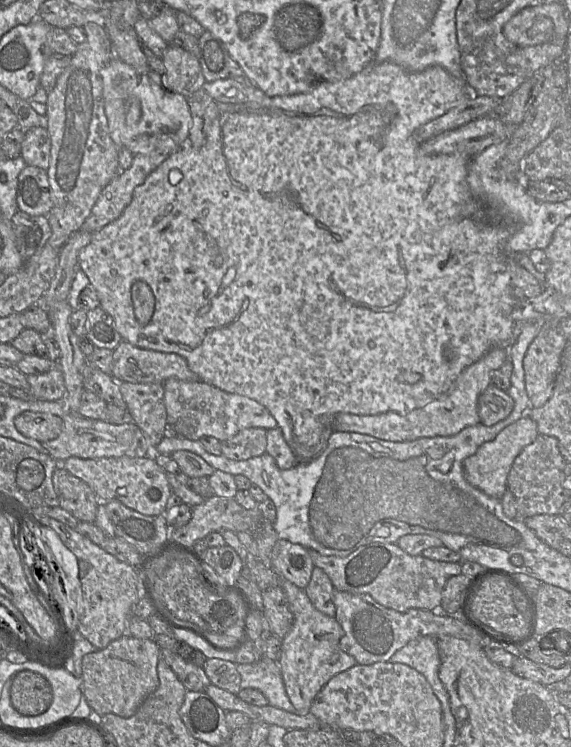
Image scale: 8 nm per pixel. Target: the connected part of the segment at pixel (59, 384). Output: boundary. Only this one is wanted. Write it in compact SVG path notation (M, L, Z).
M58 364L45 373L26 375L29 393L35 400L57 401L65 397L65 384Z

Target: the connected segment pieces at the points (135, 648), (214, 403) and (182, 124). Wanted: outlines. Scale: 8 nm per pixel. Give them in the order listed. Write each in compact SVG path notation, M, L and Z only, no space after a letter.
M128 635L82 658L84 695L93 713L99 718L115 714L122 718L133 716L143 701L159 686L157 664L161 650L153 639L139 639Z
M170 378L163 382L163 390L169 434L190 440L212 436L222 442L247 428L270 430L277 427L274 416L254 399L224 391L201 380L191 382Z
M113 56L104 82L103 98L108 129L118 149L127 148L133 155L153 151L172 154L185 147L191 126L187 98L167 89L164 76L148 65L132 67Z

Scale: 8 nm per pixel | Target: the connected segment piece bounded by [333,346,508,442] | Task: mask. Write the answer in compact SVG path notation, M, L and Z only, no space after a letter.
M493 347L481 359L468 366L460 374L450 391L424 407L406 414L395 412L376 415L340 413L334 418L334 431L355 432L391 442L413 441L427 437L454 436L467 427L480 424L478 398L491 385L493 372L499 370L507 359L508 349L506 347Z

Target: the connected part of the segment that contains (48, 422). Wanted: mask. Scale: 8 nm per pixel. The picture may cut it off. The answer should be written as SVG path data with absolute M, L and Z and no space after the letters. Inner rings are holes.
M24 411L14 419L14 425L23 436L46 442L59 436L63 420L53 414Z

